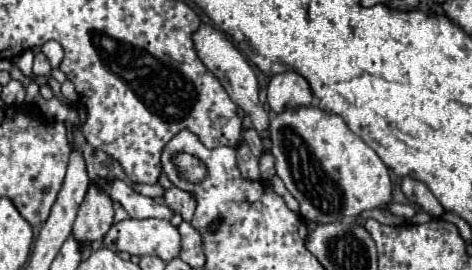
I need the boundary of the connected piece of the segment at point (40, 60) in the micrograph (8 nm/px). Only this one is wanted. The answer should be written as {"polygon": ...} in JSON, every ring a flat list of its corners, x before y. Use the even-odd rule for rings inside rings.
{"polygon":[[38,52,36,56,34,56,34,74,36,76,50,76,50,62,48,62,48,58,42,54,42,52]]}

